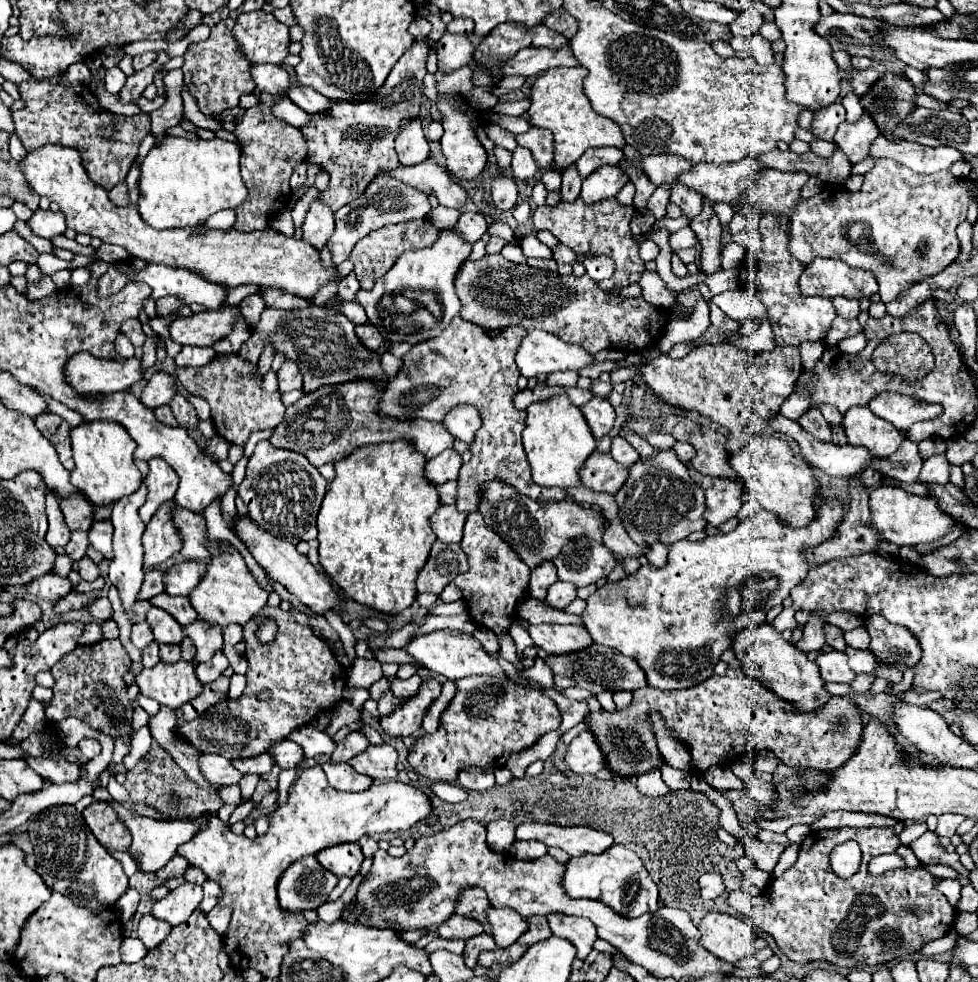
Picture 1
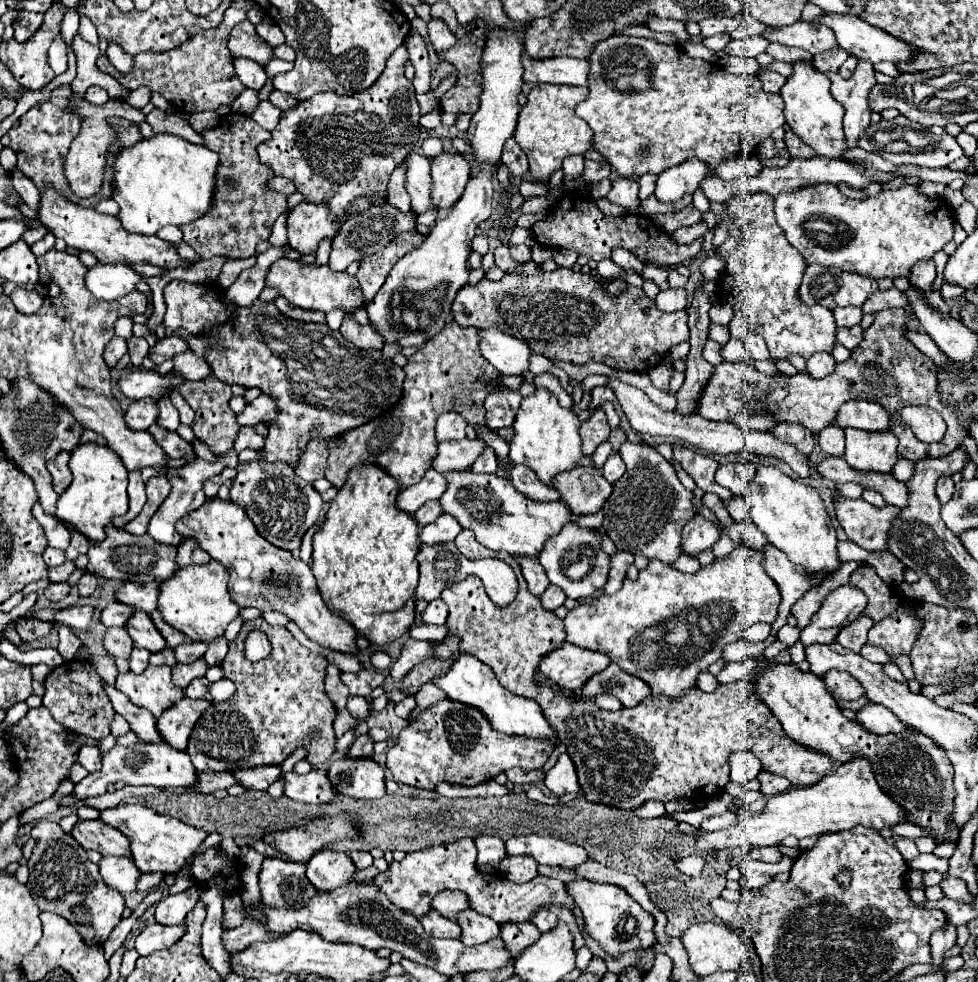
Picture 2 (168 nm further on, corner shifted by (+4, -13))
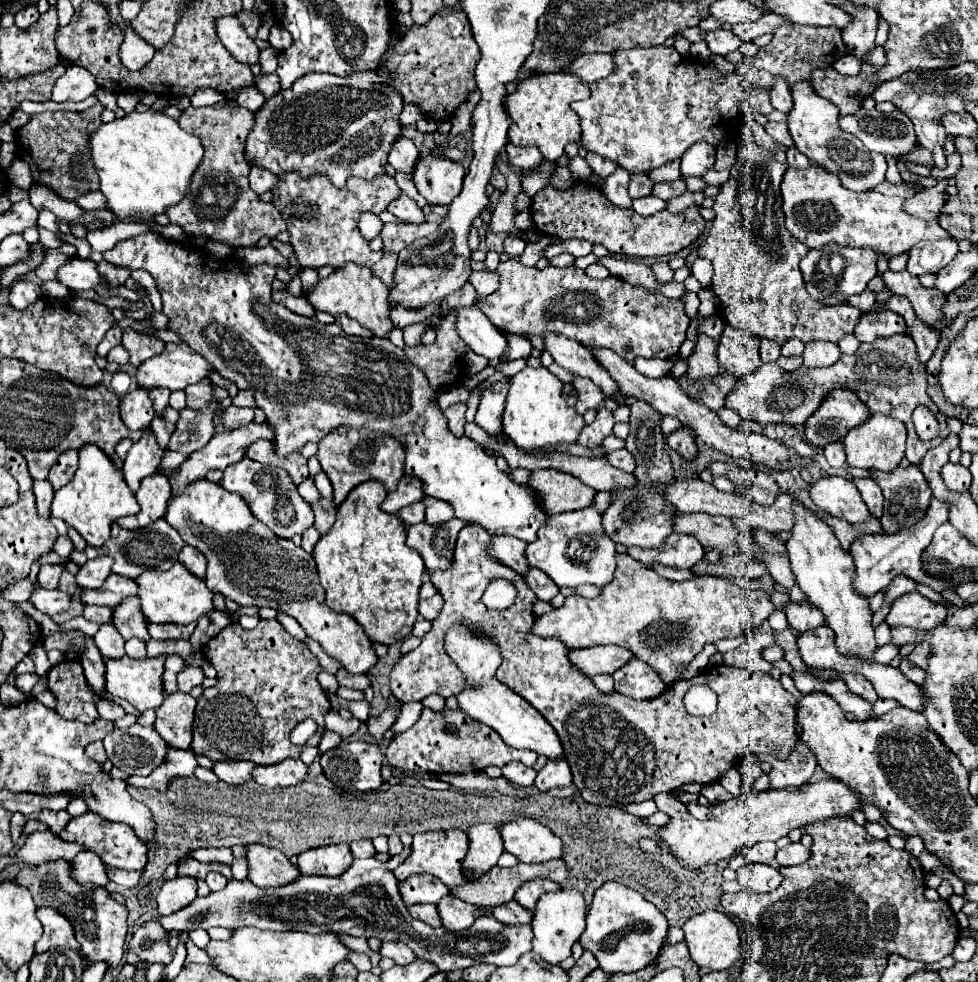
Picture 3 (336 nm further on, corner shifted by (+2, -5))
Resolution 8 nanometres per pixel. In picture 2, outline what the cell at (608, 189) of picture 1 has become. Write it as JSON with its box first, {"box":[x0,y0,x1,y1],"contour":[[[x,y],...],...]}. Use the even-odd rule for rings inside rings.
{"box":[606,178,640,212],"contour":[[[618,178],[618,180],[612,184],[612,190],[608,192],[606,198],[608,198],[612,204],[618,204],[618,206],[628,208],[630,212],[636,212],[638,206],[640,206],[640,200],[638,200],[638,182],[636,182],[636,180]]]}

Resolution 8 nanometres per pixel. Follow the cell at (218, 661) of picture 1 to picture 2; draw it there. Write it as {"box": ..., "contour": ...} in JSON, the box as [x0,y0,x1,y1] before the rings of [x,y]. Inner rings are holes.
{"box":[184,678,210,698],"contour":[[[196,678],[188,684],[188,688],[184,692],[188,698],[204,698],[204,694],[208,692],[208,686],[210,686],[210,682],[206,678]]]}

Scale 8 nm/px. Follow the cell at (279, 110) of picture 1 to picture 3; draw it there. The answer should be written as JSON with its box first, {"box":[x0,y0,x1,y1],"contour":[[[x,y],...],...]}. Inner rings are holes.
{"box":[234,86,266,112],"contour":[[[244,86],[242,90],[234,90],[234,100],[236,104],[242,104],[244,108],[256,112],[266,98],[256,90],[256,86]]]}

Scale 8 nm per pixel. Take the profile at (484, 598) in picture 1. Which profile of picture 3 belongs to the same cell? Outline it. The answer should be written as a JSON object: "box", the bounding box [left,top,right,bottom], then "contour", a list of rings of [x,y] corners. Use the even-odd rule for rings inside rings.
{"box":[390,524,798,806],"contour":[[[466,524],[456,540],[452,566],[448,570],[440,572],[428,572],[430,582],[436,586],[436,590],[444,598],[444,608],[438,614],[438,618],[432,622],[432,630],[422,638],[422,644],[404,654],[394,670],[390,672],[390,690],[400,702],[420,702],[422,698],[430,694],[440,694],[442,698],[458,696],[462,688],[466,686],[464,674],[458,670],[454,662],[446,662],[444,652],[444,634],[454,622],[466,622],[470,626],[480,626],[486,632],[492,632],[494,638],[500,642],[502,648],[502,664],[496,670],[496,678],[506,684],[510,690],[514,690],[518,696],[522,696],[526,702],[530,702],[556,730],[562,746],[566,762],[572,768],[574,774],[574,786],[578,788],[580,796],[596,806],[622,806],[632,802],[644,802],[654,798],[658,792],[672,792],[674,788],[696,782],[696,784],[712,784],[718,782],[720,776],[730,770],[732,766],[738,766],[744,756],[748,754],[774,754],[780,760],[786,760],[794,744],[798,742],[796,736],[796,698],[788,694],[780,680],[774,680],[770,674],[764,672],[752,672],[748,668],[732,668],[726,664],[712,666],[702,670],[692,680],[678,680],[676,684],[670,684],[658,698],[654,700],[642,700],[636,702],[634,698],[622,696],[618,692],[604,694],[600,692],[594,682],[584,676],[578,668],[572,666],[568,658],[568,648],[558,638],[538,638],[530,632],[534,614],[532,604],[536,602],[536,596],[532,590],[524,584],[522,576],[514,570],[506,568],[500,562],[494,562],[486,554],[486,544],[490,542],[490,534],[484,532],[478,524]],[[504,578],[514,584],[516,588],[516,600],[506,610],[488,610],[482,604],[482,594],[486,586],[496,580]],[[694,684],[706,684],[718,694],[718,710],[708,718],[696,718],[684,712],[682,708],[682,696],[688,692]]]}

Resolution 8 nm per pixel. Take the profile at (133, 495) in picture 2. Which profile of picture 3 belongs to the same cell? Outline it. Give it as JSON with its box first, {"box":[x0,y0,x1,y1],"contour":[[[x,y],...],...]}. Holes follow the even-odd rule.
{"box":[122,434,164,492],"contour":[[[144,434],[138,442],[134,442],[134,446],[128,450],[128,456],[122,468],[126,484],[130,486],[132,492],[140,488],[140,480],[144,476],[150,476],[156,472],[162,456],[164,452],[160,450],[154,434]]]}

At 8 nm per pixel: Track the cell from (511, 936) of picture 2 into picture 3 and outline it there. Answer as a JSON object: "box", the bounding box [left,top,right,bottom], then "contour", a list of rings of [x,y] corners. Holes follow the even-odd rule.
{"box":[492,900,532,926],"contour":[[[510,900],[506,904],[500,904],[500,906],[494,906],[492,908],[492,916],[502,922],[502,924],[508,924],[508,926],[514,926],[514,924],[530,924],[532,922],[532,912],[528,912],[524,906],[520,906],[516,900]]]}

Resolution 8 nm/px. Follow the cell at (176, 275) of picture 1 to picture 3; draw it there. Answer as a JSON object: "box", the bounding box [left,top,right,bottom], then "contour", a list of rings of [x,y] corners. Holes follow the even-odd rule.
{"box":[56,258,100,290],"contour":[[[72,258],[64,266],[56,270],[56,280],[70,290],[84,290],[84,288],[98,288],[100,284],[100,274],[96,270],[96,264],[90,260],[80,260]]]}

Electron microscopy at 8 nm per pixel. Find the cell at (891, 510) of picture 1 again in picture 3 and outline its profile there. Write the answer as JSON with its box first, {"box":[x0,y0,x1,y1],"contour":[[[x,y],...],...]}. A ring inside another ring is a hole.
{"box":[808,476,872,524],"contour":[[[826,476],[816,482],[810,482],[808,492],[812,502],[830,516],[846,518],[850,524],[858,524],[872,518],[852,480]]]}

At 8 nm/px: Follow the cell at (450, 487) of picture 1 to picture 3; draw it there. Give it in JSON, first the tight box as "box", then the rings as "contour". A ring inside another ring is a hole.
{"box":[398,502,424,526],"contour":[[[414,502],[406,508],[402,508],[398,512],[398,518],[406,524],[406,526],[412,526],[412,524],[418,524],[420,520],[424,520],[424,504],[422,502]]]}

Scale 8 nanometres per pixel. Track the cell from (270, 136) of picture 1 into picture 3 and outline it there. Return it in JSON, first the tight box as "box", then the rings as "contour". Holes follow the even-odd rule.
{"box":[166,98,286,248],"contour":[[[226,98],[226,100],[216,102],[214,106],[208,106],[208,108],[194,108],[194,106],[186,108],[180,114],[178,124],[180,124],[182,130],[200,138],[200,142],[204,144],[204,160],[200,162],[200,168],[196,168],[196,176],[192,176],[192,184],[188,186],[188,196],[184,196],[184,200],[180,200],[180,204],[168,208],[166,216],[170,218],[172,224],[182,226],[182,230],[188,236],[208,236],[216,242],[230,244],[232,248],[256,246],[256,242],[262,236],[276,238],[278,232],[286,230],[286,222],[282,220],[280,212],[270,202],[260,202],[258,194],[254,194],[248,186],[250,164],[244,160],[244,144],[246,144],[248,132],[254,126],[254,114],[252,112],[238,106],[234,100]]]}

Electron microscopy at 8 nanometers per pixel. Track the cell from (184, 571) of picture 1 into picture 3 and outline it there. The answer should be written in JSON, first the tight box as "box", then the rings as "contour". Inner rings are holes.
{"box":[80,574,138,608],"contour":[[[110,574],[98,590],[82,590],[80,600],[82,604],[98,604],[98,606],[116,608],[116,604],[120,604],[126,596],[136,596],[136,590],[138,586],[132,578]]]}

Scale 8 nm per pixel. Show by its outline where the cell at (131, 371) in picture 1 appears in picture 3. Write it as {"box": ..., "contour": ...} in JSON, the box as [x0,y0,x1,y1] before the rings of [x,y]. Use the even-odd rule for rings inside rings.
{"box":[136,342,212,390],"contour":[[[168,342],[162,354],[148,358],[136,370],[136,380],[144,388],[168,388],[184,390],[190,384],[206,380],[212,372],[212,364],[198,352],[190,350],[184,342]]]}

